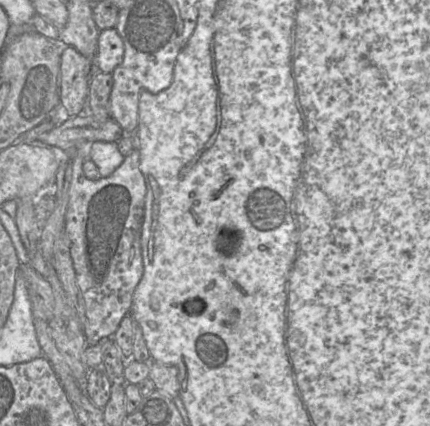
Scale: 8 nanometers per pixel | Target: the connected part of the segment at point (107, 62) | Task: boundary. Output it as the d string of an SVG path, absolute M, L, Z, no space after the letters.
M116 28L101 30L98 36L96 63L103 73L112 73L122 62L124 44Z

